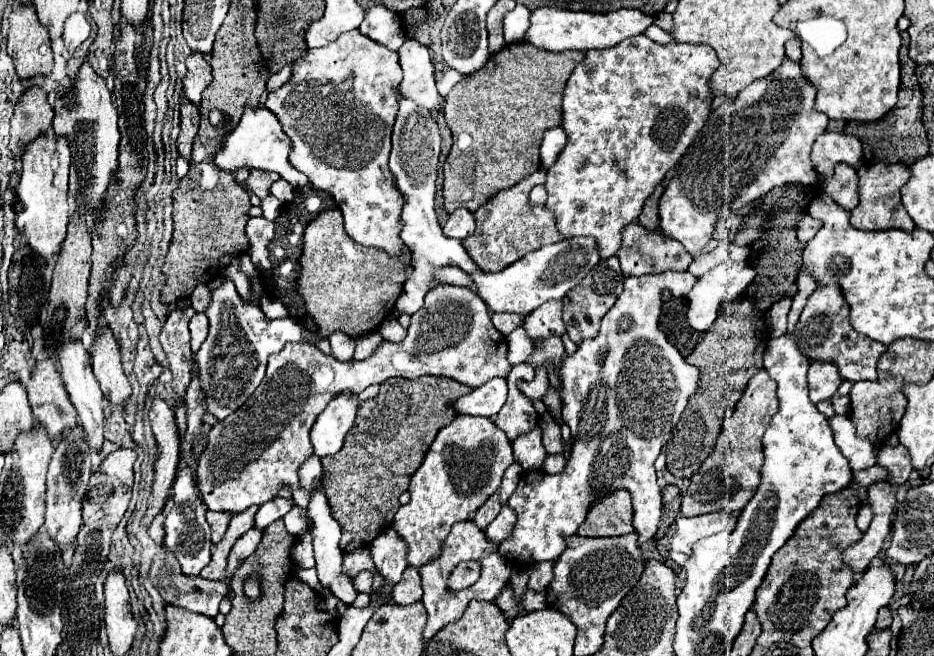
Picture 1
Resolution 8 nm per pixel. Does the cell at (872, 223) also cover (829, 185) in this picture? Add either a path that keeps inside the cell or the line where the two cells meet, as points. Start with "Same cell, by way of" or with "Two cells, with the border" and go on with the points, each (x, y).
Two cells, with the border (849, 213), (859, 204), (859, 196), (857, 191), (859, 176), (857, 173), (857, 169)

